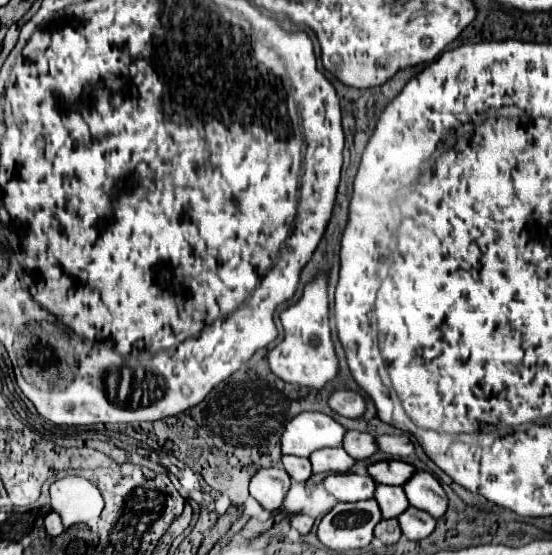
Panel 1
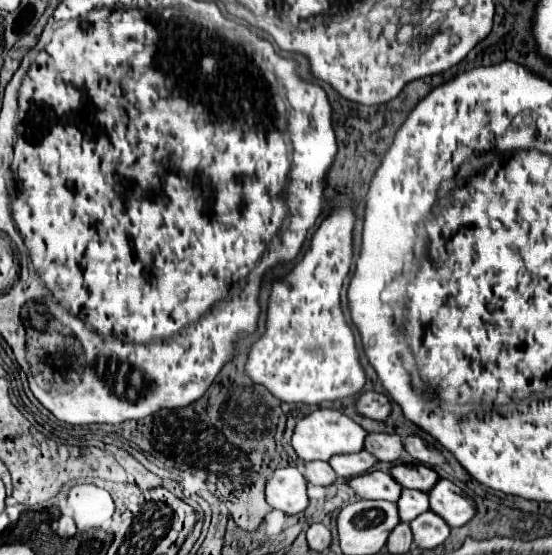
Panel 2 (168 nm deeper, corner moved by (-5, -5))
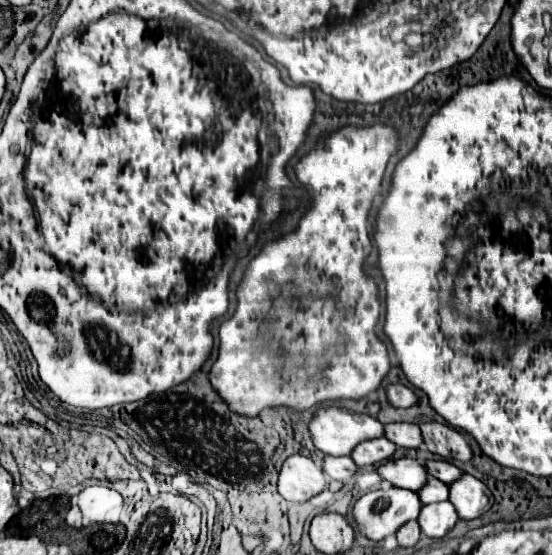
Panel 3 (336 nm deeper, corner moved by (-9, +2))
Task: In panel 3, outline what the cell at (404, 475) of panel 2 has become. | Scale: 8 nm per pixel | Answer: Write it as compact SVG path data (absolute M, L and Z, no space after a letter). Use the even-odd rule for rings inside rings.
M444 460L430 462L426 468L428 468L430 476L434 476L434 478L442 480L444 484L452 484L452 482L456 482L456 478L460 478L460 476L464 474L458 466L450 464L450 462L444 462Z

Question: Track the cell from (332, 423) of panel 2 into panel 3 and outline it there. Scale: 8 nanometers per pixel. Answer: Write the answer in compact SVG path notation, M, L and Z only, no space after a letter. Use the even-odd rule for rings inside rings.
M322 408L310 422L310 434L318 450L332 456L350 454L360 442L384 436L384 424L368 414L344 408Z

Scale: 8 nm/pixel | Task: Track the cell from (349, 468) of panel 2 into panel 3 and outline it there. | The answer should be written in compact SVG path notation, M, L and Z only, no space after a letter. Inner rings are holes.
M382 436L376 440L362 442L360 446L356 446L356 450L350 456L358 466L372 466L372 464L386 462L388 458L392 458L394 452L396 452L396 444L388 442L388 438Z

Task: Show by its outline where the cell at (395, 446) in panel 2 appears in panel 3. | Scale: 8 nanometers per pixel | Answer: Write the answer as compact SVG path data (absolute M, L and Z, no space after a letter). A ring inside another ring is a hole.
M408 422L388 424L386 426L386 438L392 440L396 446L402 446L402 448L418 448L424 442L422 434L420 434L420 426L408 424Z

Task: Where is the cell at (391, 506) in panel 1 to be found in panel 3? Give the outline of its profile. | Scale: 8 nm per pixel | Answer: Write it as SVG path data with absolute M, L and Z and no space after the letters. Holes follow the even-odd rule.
M428 478L428 482L418 490L418 496L422 504L432 504L432 502L442 502L448 500L448 486L440 482L438 478Z

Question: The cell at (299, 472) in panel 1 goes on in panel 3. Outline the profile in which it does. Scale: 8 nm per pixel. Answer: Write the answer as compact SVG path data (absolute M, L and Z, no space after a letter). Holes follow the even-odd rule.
M326 456L322 462L324 472L340 482L346 482L354 476L354 472L358 470L358 466L352 462L350 456Z

